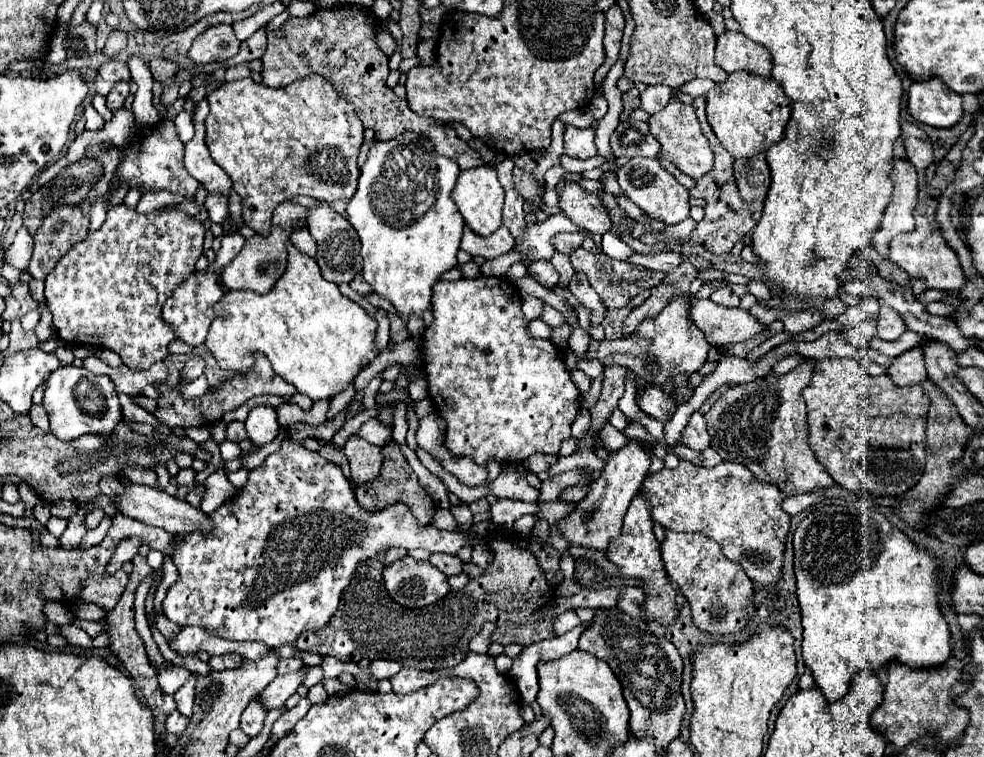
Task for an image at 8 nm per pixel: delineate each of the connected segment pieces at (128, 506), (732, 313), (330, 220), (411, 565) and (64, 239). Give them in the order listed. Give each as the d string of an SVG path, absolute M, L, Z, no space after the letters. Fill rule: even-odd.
M124 485L124 493L114 499L120 513L134 517L146 525L162 527L164 531L170 531L174 535L190 535L190 533L210 533L212 521L208 521L208 515L202 513L198 507L192 507L190 503L170 497L162 489L152 489L146 485Z
M692 299L692 321L706 333L710 345L722 349L740 341L754 339L762 333L762 323L746 309L720 307L710 299Z
M320 203L318 207L310 209L308 229L310 229L310 235L318 243L316 263L322 271L322 277L336 285L350 283L354 279L354 275L358 275L362 271L362 257L360 257L360 239L356 237L356 231L348 223L348 219L336 211L332 211L328 203Z
M402 557L384 567L384 585L390 597L404 607L426 607L448 591L448 577L428 561Z
M56 205L48 217L44 217L40 229L34 233L34 249L32 259L26 267L26 271L34 279L44 279L52 267L64 257L72 245L82 241L88 235L90 217L82 213L80 205ZM58 223L62 227L58 227ZM56 227L56 233L52 229Z

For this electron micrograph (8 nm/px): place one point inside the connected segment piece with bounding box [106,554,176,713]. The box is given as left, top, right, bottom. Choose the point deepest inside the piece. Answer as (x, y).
(127, 647)

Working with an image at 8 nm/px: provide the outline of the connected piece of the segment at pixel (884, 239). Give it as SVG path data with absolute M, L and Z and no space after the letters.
M906 159L894 161L892 181L894 181L892 201L884 213L880 231L874 235L874 247L882 257L888 257L888 243L894 235L914 229L912 211L918 201L918 197L916 197L918 195L918 177L916 177L916 169L910 161L906 161Z

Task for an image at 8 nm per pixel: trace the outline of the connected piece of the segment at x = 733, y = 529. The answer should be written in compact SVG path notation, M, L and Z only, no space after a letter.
M680 461L678 469L662 469L656 475L644 479L644 495L652 503L652 519L662 527L678 533L704 533L718 541L722 553L740 563L756 587L774 587L782 577L784 567L784 541L790 531L790 515L782 509L784 495L772 483L758 481L746 465L724 461L716 467L696 467L690 461Z

